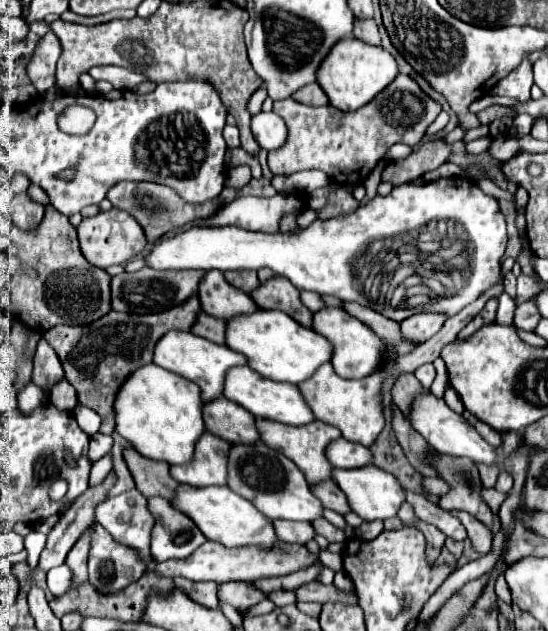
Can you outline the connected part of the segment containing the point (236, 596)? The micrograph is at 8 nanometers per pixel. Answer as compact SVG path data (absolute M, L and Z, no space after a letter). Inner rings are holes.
M222 583L218 587L218 597L220 601L234 605L236 609L248 609L260 603L266 597L266 593L258 591L252 583Z

